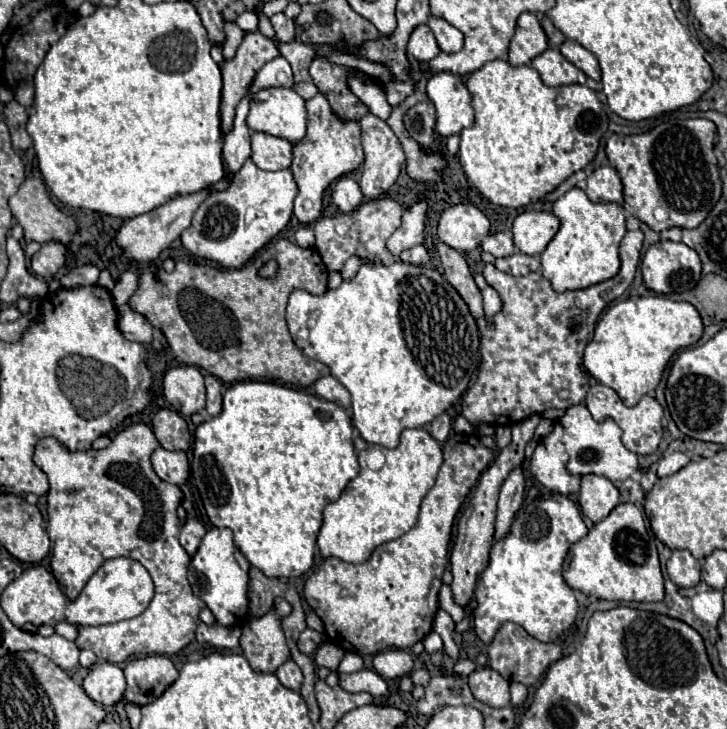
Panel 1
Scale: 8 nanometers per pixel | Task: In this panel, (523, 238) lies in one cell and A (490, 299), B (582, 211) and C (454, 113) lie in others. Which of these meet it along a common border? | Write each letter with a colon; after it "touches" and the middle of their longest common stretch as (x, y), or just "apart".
A: apart
B: touches (555, 234)
C: apart

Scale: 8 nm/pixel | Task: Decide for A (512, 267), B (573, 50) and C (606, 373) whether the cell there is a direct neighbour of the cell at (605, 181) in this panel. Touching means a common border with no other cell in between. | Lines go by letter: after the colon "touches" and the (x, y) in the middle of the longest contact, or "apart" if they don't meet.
A: apart
B: apart
C: apart

